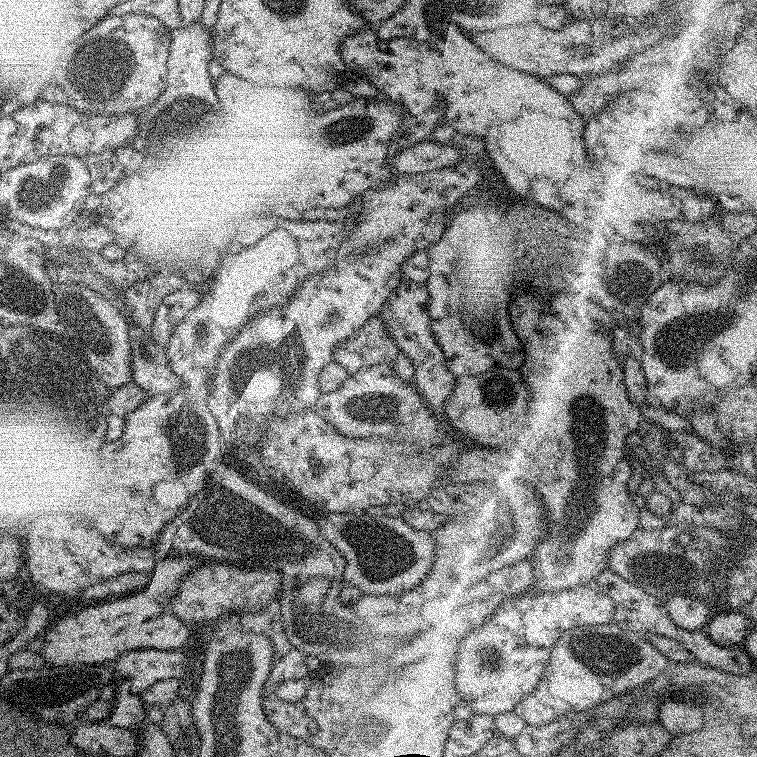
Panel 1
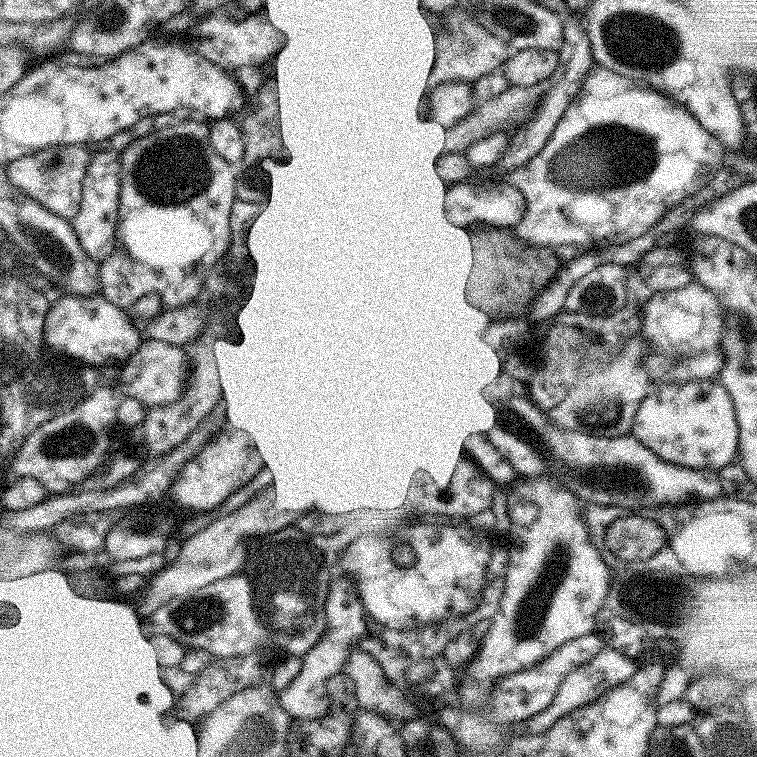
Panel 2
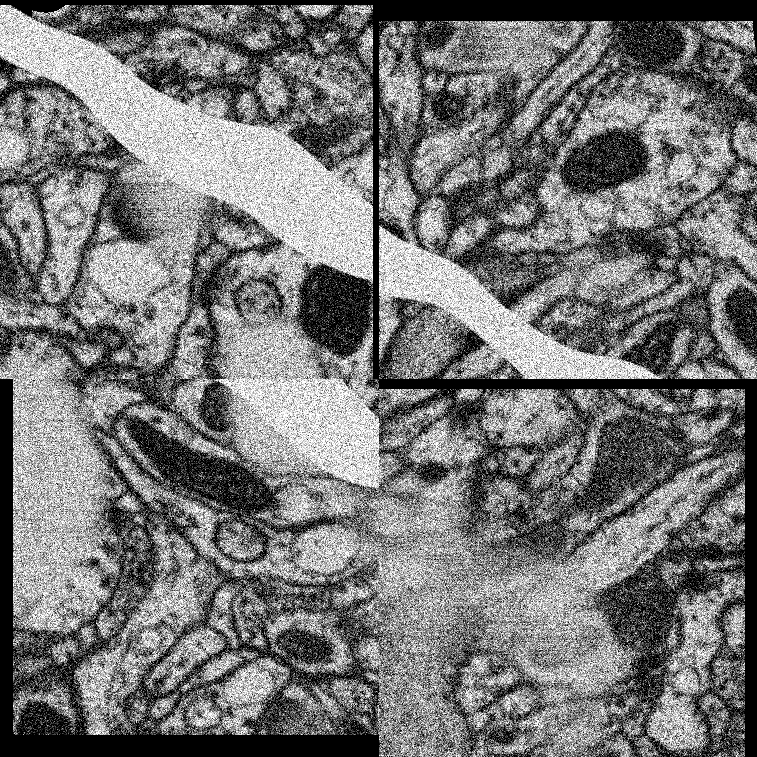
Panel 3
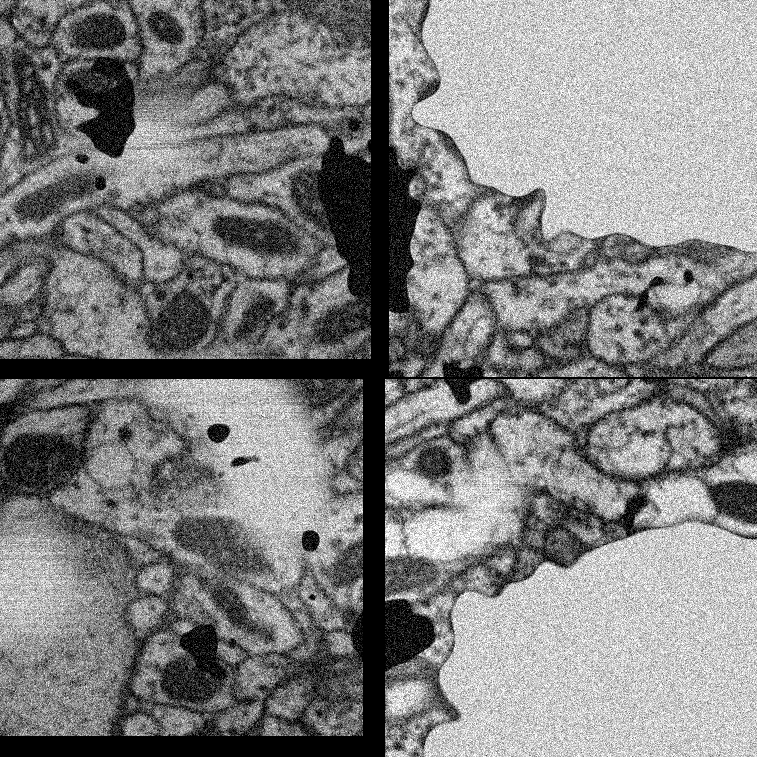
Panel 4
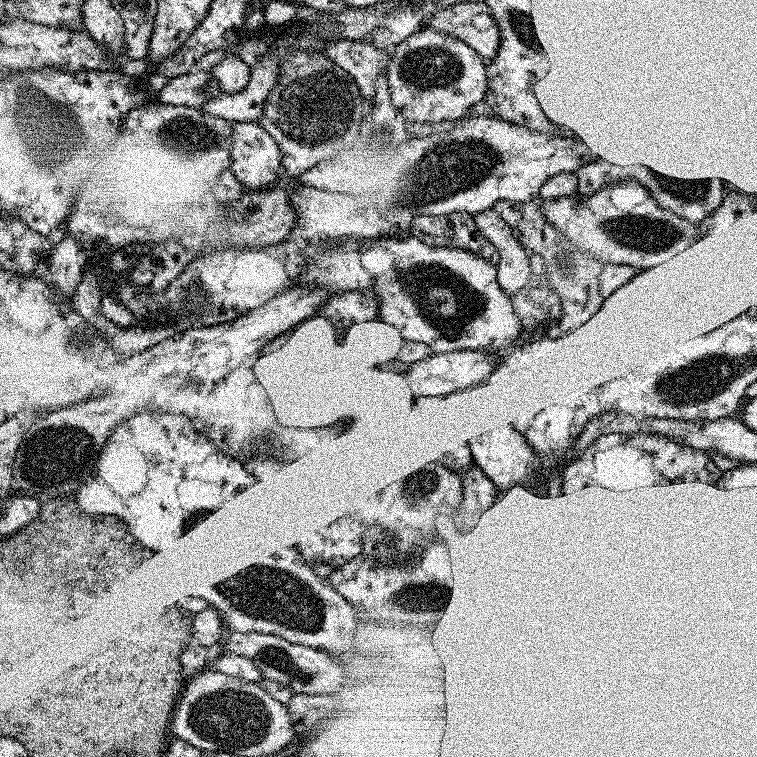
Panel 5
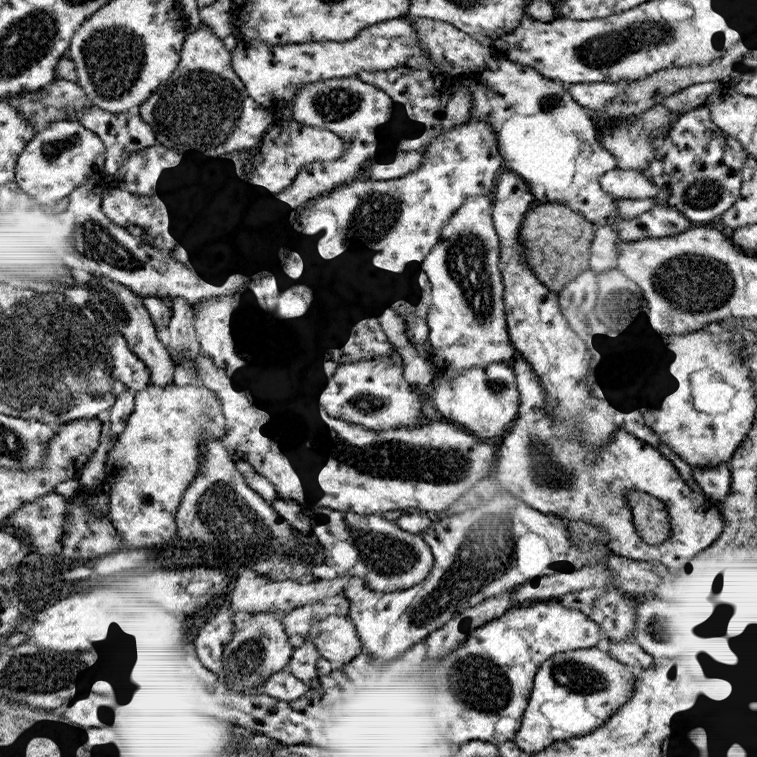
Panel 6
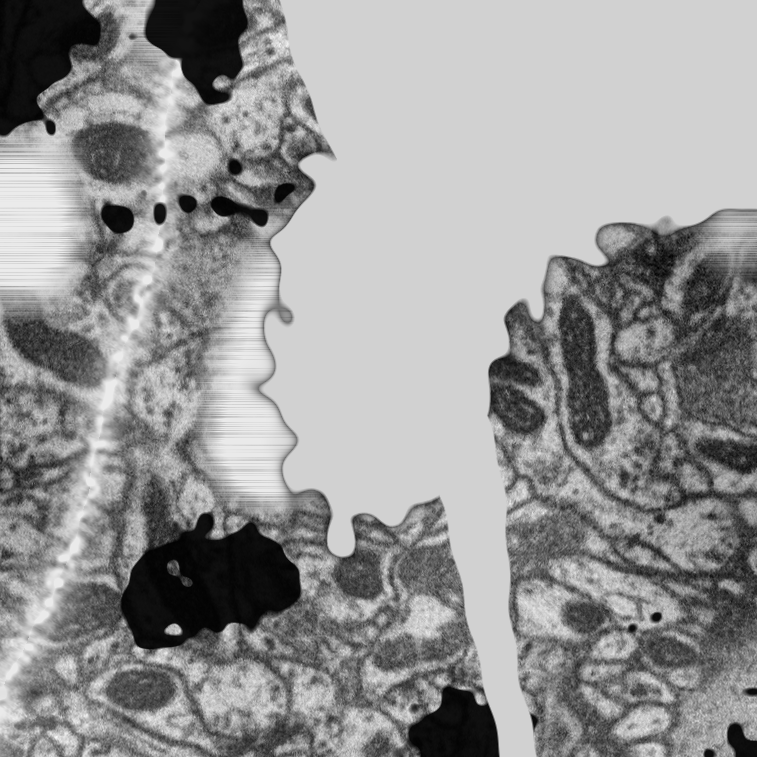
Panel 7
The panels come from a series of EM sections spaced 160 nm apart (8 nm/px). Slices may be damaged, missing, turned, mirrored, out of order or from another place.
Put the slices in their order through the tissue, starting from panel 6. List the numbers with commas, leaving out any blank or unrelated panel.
6, 1, 7, 2, 3, 4, 5

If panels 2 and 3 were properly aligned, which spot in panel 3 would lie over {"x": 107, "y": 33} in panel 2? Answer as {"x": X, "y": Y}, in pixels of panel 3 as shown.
{"x": 115, "y": 15}

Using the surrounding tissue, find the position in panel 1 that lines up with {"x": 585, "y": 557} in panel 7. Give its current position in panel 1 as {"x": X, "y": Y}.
{"x": 194, "y": 549}

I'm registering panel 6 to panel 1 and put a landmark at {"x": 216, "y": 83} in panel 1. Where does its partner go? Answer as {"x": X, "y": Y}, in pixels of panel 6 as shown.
{"x": 228, "y": 57}

